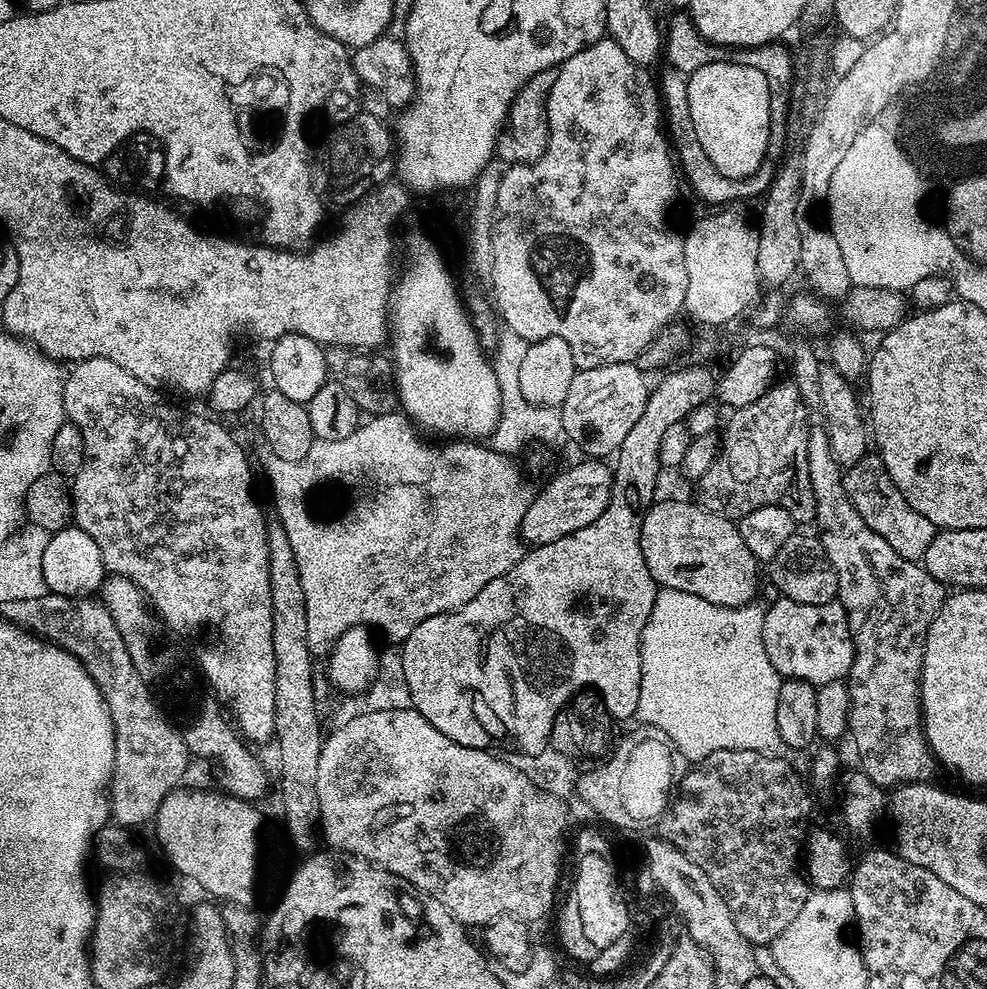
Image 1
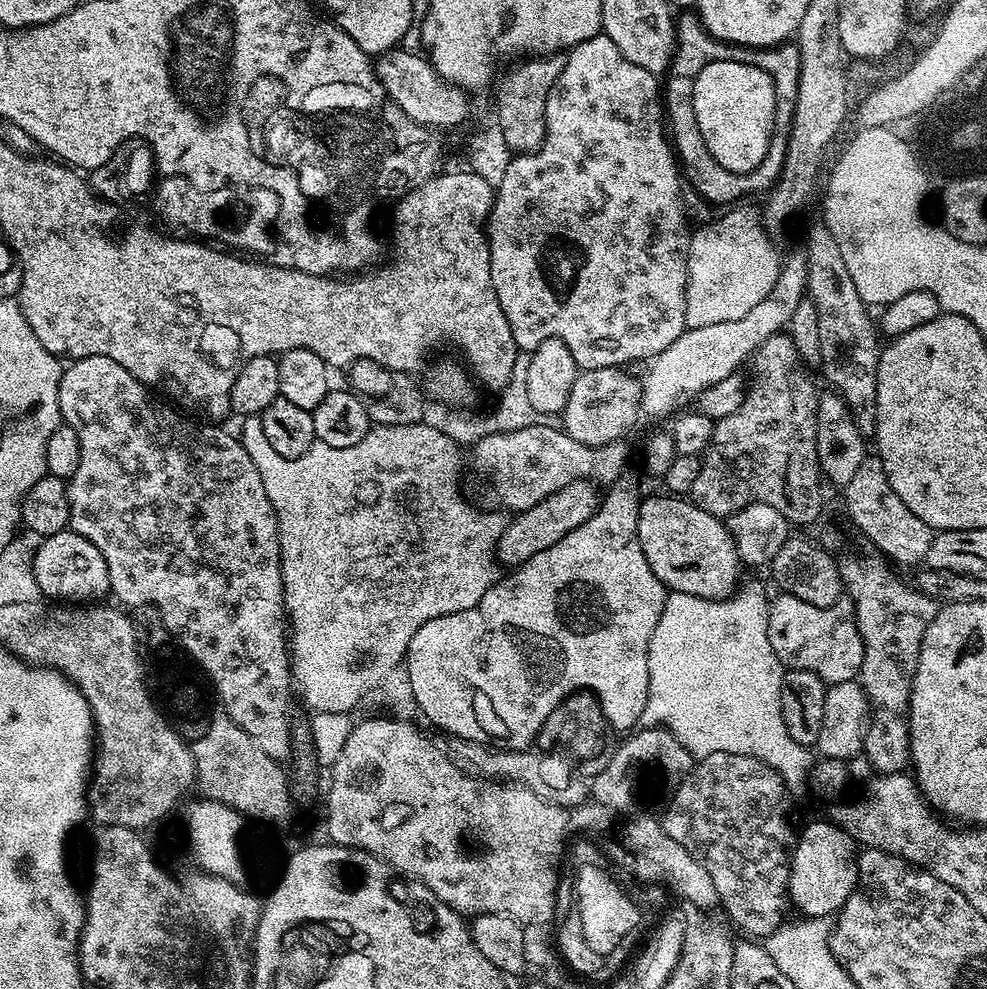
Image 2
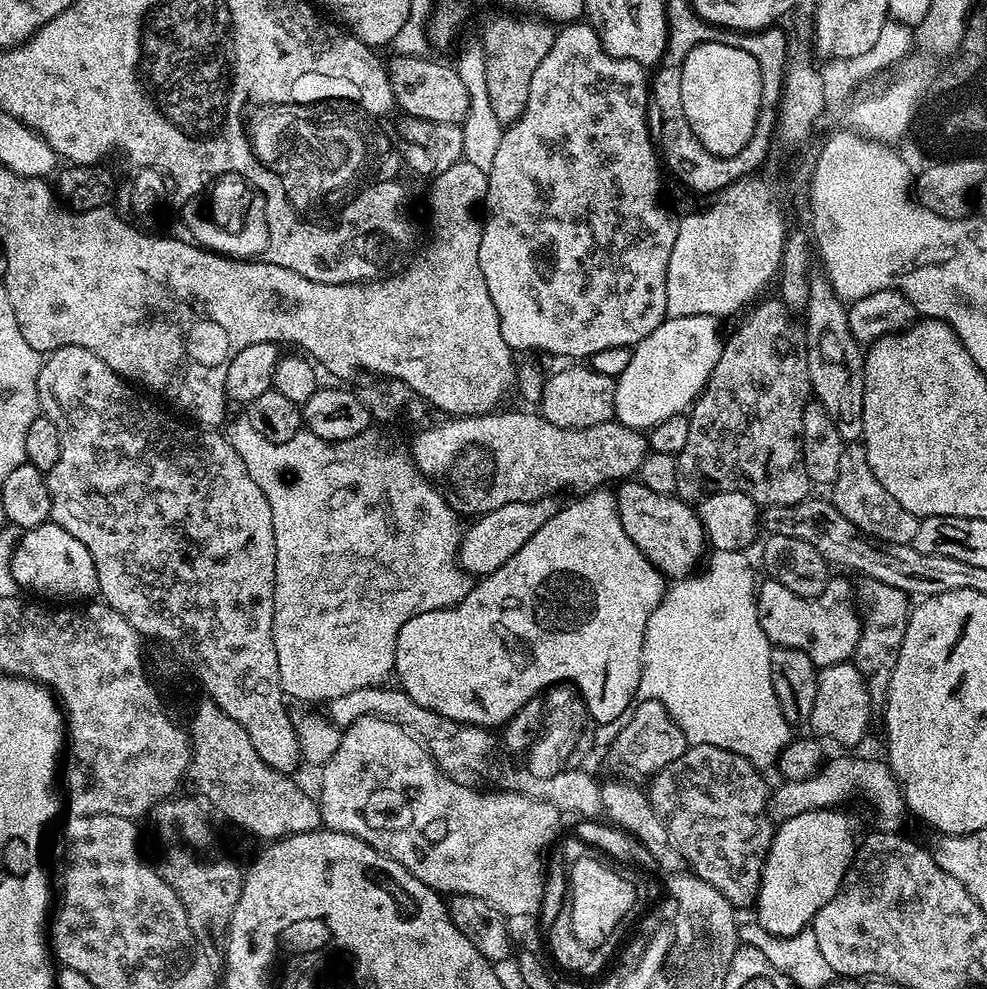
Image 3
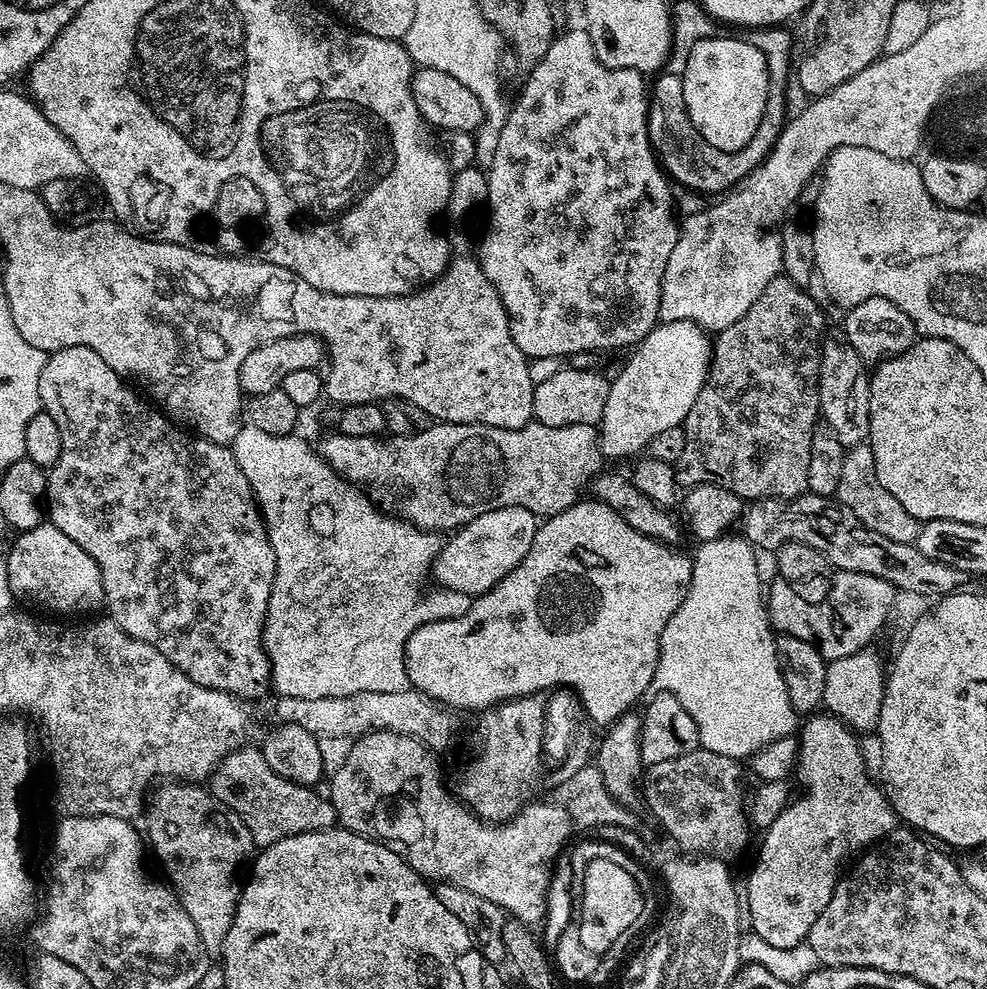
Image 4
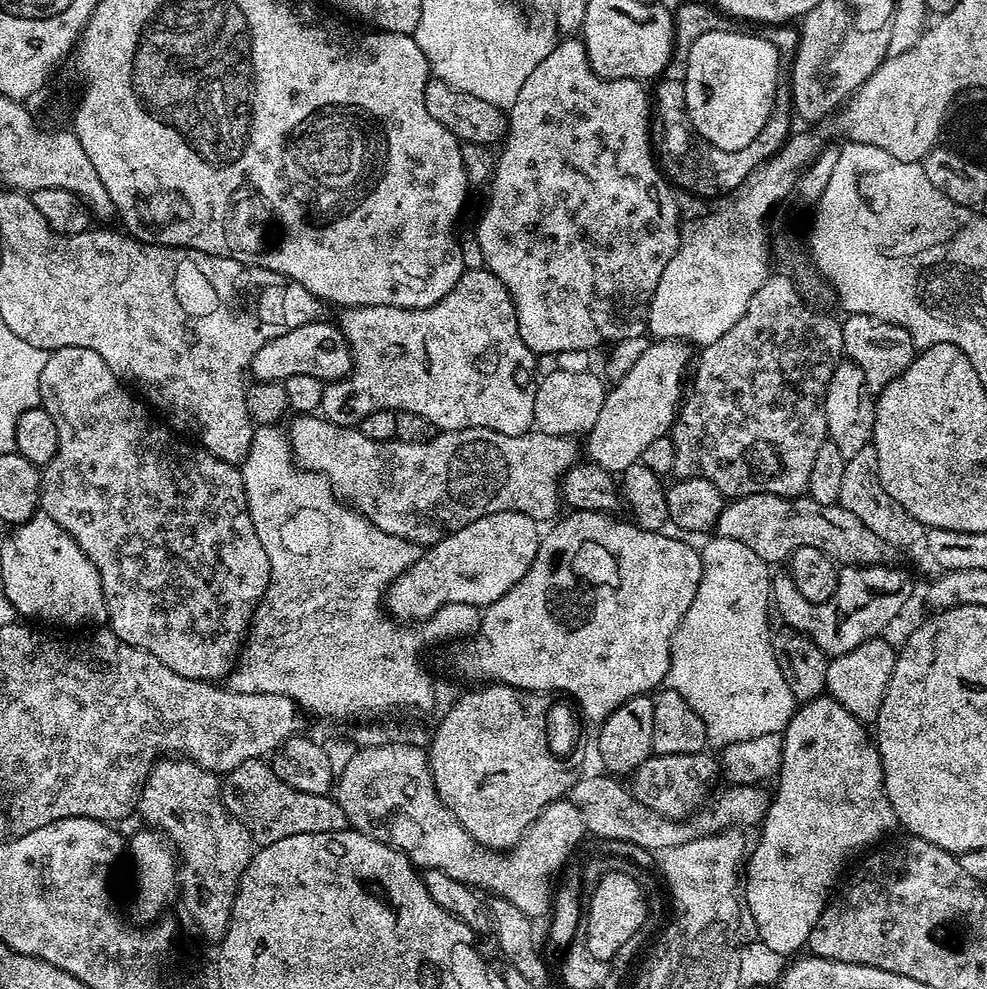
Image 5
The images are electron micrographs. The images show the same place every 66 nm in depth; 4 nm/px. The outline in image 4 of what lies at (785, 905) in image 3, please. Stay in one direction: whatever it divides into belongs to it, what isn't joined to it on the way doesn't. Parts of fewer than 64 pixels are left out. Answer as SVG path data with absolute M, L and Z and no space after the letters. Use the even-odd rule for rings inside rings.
M831 714L820 715L809 715L804 729L802 724L798 732L800 752L796 756L794 776L800 779L804 793L784 807L782 814L778 814L763 833L764 841L760 844L756 865L748 876L746 916L752 919L751 931L779 949L796 947L807 941L810 926L814 926L818 914L826 910L826 902L830 902L836 883L845 871L844 863L891 836L898 828L898 817L891 802L884 797L883 787L868 777L868 768L856 741L859 740L857 733Z

